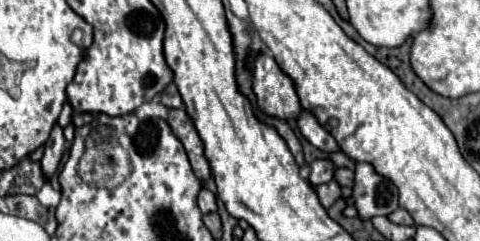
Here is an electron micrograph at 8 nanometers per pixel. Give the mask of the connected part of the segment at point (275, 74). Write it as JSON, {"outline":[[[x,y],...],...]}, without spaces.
{"outline":[[[263,52],[255,60],[253,68],[253,92],[257,96],[257,106],[267,116],[275,116],[293,122],[301,114],[301,104],[293,82],[277,66],[269,52]]]}

